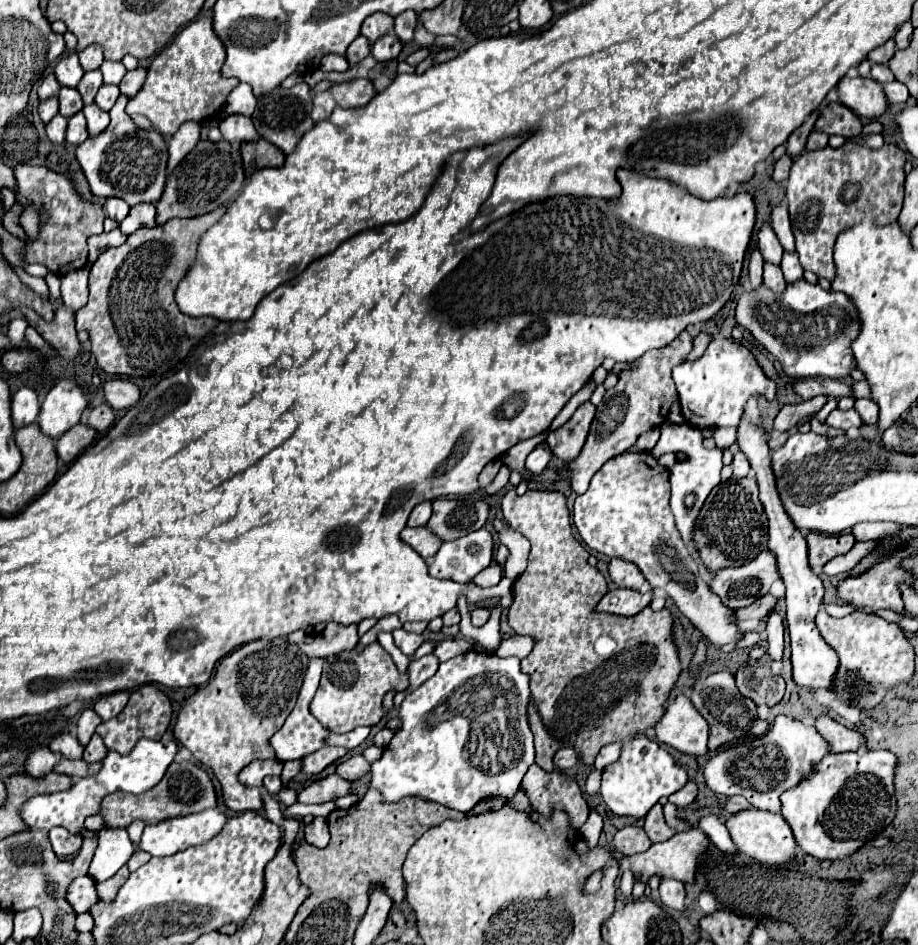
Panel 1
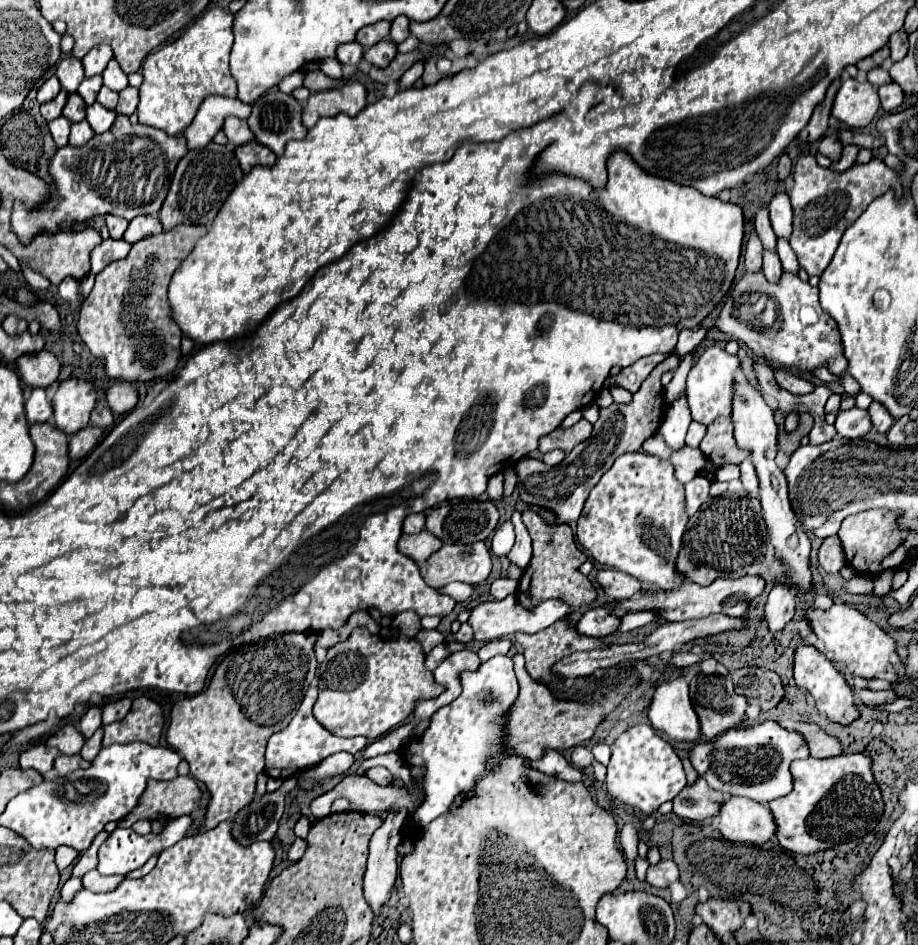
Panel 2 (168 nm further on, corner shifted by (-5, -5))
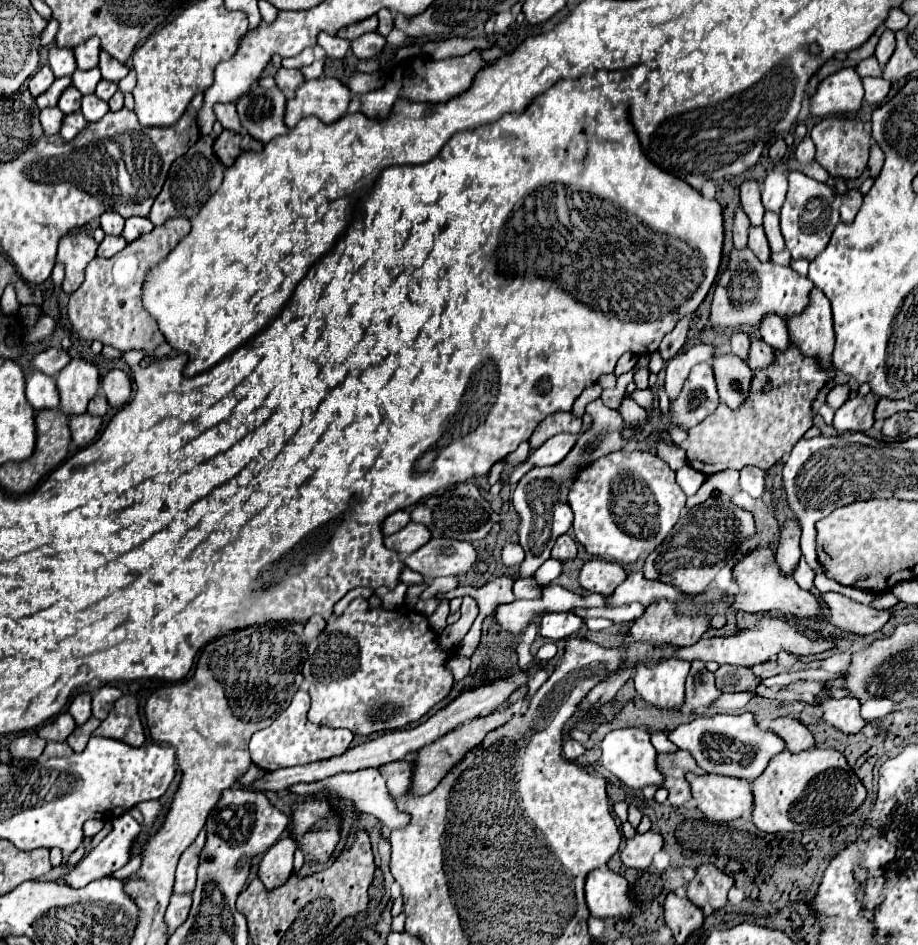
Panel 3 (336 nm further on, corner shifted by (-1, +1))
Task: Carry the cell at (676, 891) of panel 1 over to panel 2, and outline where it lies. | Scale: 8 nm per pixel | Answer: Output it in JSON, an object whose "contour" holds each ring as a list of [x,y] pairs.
{"contour":[[[660,861],[656,867],[650,867],[648,869],[648,875],[646,875],[646,881],[656,887],[656,889],[668,889],[672,881],[678,881],[680,879],[680,873],[678,873],[678,867],[674,861]]]}

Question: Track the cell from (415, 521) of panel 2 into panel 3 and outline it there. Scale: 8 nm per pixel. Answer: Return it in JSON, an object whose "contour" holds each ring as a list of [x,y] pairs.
{"contour":[[[396,511],[396,513],[392,513],[392,515],[388,515],[388,517],[384,519],[384,523],[382,523],[382,533],[384,533],[384,535],[392,535],[392,533],[400,531],[408,521],[410,521],[410,515],[408,515],[406,511]]]}

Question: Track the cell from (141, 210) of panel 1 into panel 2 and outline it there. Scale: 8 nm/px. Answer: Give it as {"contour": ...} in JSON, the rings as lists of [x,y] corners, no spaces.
{"contour":[[[140,215],[136,217],[134,221],[130,221],[126,233],[124,233],[124,241],[128,243],[136,243],[144,237],[150,237],[150,235],[158,235],[162,233],[162,223],[158,217],[152,217],[152,215]]]}

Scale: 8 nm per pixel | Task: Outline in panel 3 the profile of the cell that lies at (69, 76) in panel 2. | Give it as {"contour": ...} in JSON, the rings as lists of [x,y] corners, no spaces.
{"contour":[[[52,45],[50,47],[50,61],[48,61],[54,77],[66,77],[76,71],[76,59],[70,49],[62,49]]]}

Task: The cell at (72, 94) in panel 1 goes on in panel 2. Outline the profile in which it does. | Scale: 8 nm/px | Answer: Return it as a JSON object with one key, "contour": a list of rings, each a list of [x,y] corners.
{"contour":[[[70,93],[62,115],[74,123],[74,121],[82,121],[82,119],[84,119],[84,111],[86,111],[84,99],[82,99],[78,93]]]}

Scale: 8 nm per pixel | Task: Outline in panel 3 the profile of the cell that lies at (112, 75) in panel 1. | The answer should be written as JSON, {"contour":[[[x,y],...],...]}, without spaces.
{"contour":[[[100,51],[98,67],[102,71],[102,79],[106,79],[106,81],[118,83],[120,79],[124,79],[128,75],[128,67],[124,63],[120,63],[118,59],[110,57],[110,53],[106,53],[106,51]]]}

